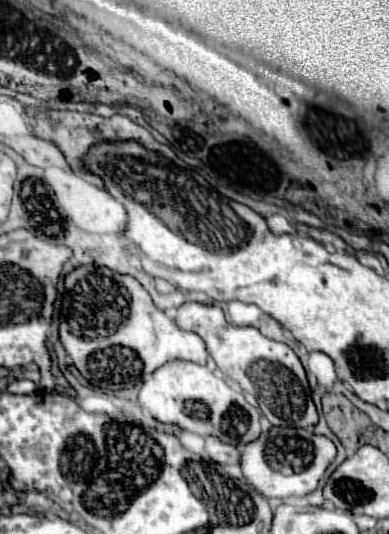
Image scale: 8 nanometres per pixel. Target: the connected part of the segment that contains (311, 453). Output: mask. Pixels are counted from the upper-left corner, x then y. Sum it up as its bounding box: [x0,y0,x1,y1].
[241,428,337,498]

